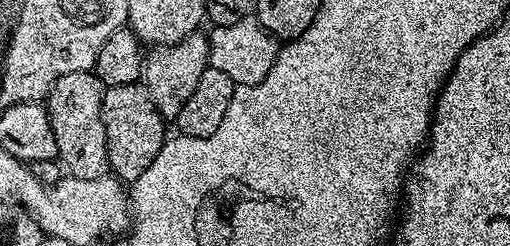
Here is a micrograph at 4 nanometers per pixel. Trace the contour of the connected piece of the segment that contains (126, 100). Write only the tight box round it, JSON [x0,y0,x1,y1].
[103,84,166,183]

